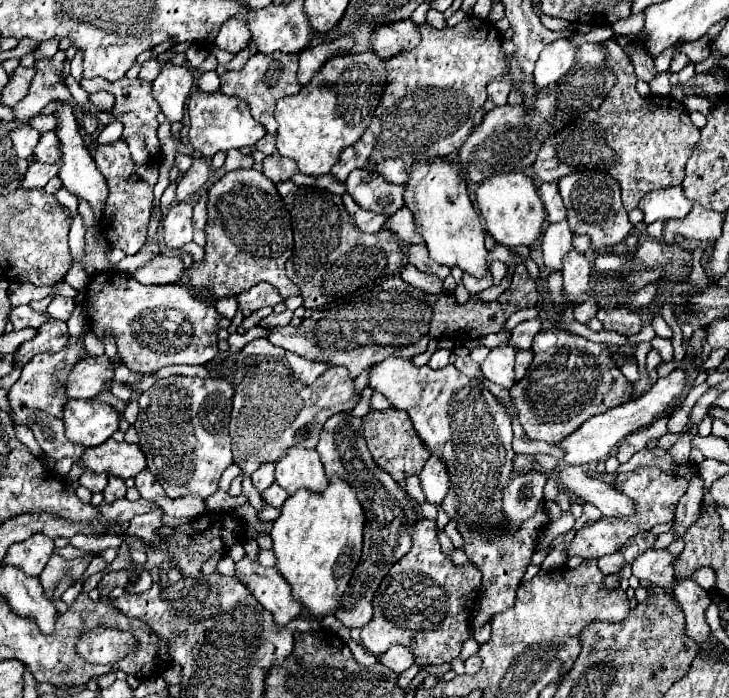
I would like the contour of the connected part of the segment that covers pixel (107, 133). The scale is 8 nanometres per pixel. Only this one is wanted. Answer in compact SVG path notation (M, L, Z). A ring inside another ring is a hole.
M116 120L110 122L108 126L104 126L104 128L100 130L100 134L98 134L98 138L96 138L96 144L88 146L88 152L92 154L94 148L100 146L100 144L112 144L112 142L116 142L116 140L120 138L120 134L122 134L122 124L116 122Z

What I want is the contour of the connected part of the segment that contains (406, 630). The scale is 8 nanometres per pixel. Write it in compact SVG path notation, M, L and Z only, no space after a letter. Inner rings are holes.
M420 520L412 534L412 550L390 568L388 576L380 582L372 598L374 618L362 628L362 634L360 634L362 646L374 656L382 656L390 646L402 644L414 652L416 664L428 666L428 664L452 662L460 654L462 644L470 638L468 622L470 622L470 616L474 616L476 612L476 600L480 596L480 580L482 580L482 574L474 564L456 566L448 556L442 554L436 538L436 522Z

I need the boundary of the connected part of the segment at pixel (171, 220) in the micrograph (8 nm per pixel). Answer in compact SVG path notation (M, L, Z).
M190 196L186 202L178 202L164 218L164 240L170 248L180 248L192 240L192 208L198 196Z

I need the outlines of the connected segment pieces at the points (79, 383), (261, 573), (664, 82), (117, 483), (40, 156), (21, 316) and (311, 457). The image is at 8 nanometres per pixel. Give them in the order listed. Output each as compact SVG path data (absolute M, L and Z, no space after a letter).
M108 356L100 358L84 358L68 376L68 384L64 386L68 398L94 398L106 380L112 380L112 360Z
M244 556L236 562L236 578L242 580L254 598L274 614L278 624L286 626L300 614L302 606L290 596L290 586L282 580L276 568L264 568L250 560L250 556Z
M668 70L664 73L659 74L656 78L649 82L650 90L652 95L656 96L667 96L670 94L671 85L669 78L671 72Z
M110 476L108 478L108 486L104 488L104 502L106 504L112 504L120 498L126 496L126 486L124 486L124 480L122 478L116 478L116 476Z
M44 132L40 136L40 142L34 148L32 156L36 162L42 162L42 164L58 162L58 138L54 136L54 132Z
M18 306L12 310L10 320L14 324L14 330L22 330L22 328L40 328L42 324L46 324L50 320L50 316L46 312L36 312L30 306Z
M290 448L286 456L276 464L276 482L292 496L298 490L324 492L328 488L328 478L316 450Z

